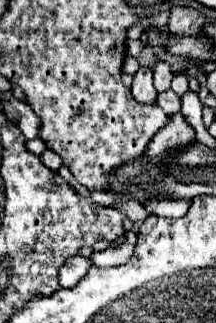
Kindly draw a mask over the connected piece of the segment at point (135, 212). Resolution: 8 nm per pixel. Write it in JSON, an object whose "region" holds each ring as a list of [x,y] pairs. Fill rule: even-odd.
{"region":[[[92,191],[91,200],[94,203],[104,203],[104,205],[112,205],[118,211],[122,211],[130,221],[138,223],[144,221],[150,213],[144,209],[144,205],[140,205],[132,195],[124,195],[124,193],[106,193],[106,191]]]}

